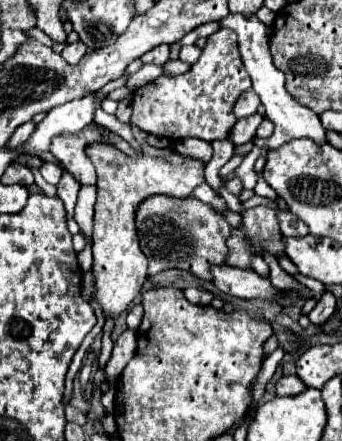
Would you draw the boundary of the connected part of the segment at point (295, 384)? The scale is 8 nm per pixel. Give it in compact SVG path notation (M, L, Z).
M287 375L287 377L281 377L277 383L275 383L275 393L277 395L297 395L305 389L303 381L299 381L299 377L295 375Z

